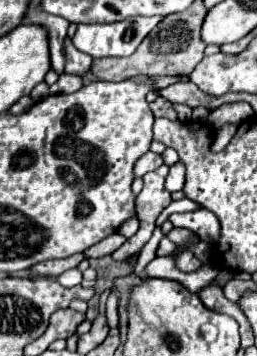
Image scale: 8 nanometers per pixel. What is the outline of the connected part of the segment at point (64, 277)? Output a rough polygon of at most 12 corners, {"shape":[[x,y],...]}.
{"shape":[[76,268],[56,276],[62,286],[70,288],[82,282]]}

